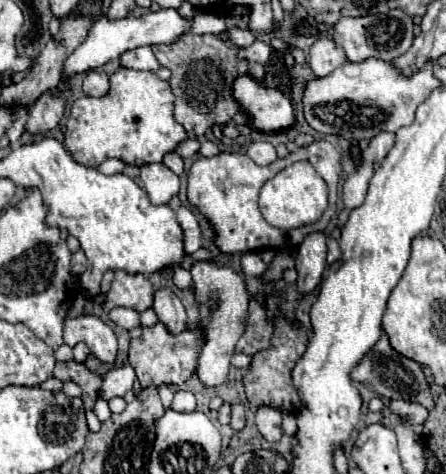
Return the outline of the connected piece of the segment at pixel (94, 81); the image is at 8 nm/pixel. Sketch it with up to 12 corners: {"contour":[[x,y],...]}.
{"contour":[[90,70],[84,78],[86,96],[104,96],[110,90],[106,72]]}

